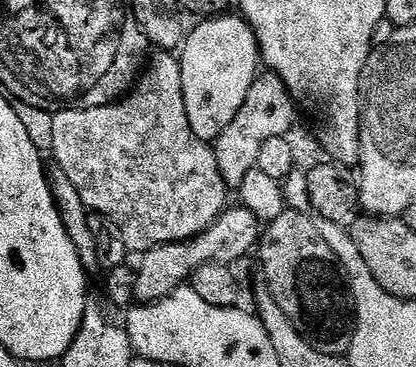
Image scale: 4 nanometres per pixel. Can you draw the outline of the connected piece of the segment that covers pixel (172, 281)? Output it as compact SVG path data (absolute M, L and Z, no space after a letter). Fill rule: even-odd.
M228 206L223 209L213 226L209 226L201 234L181 242L169 242L161 246L153 246L138 257L139 266L136 274L135 300L140 304L152 304L173 290L184 287L193 273L206 264L238 265L242 256L252 255L261 235L261 221L248 208Z

